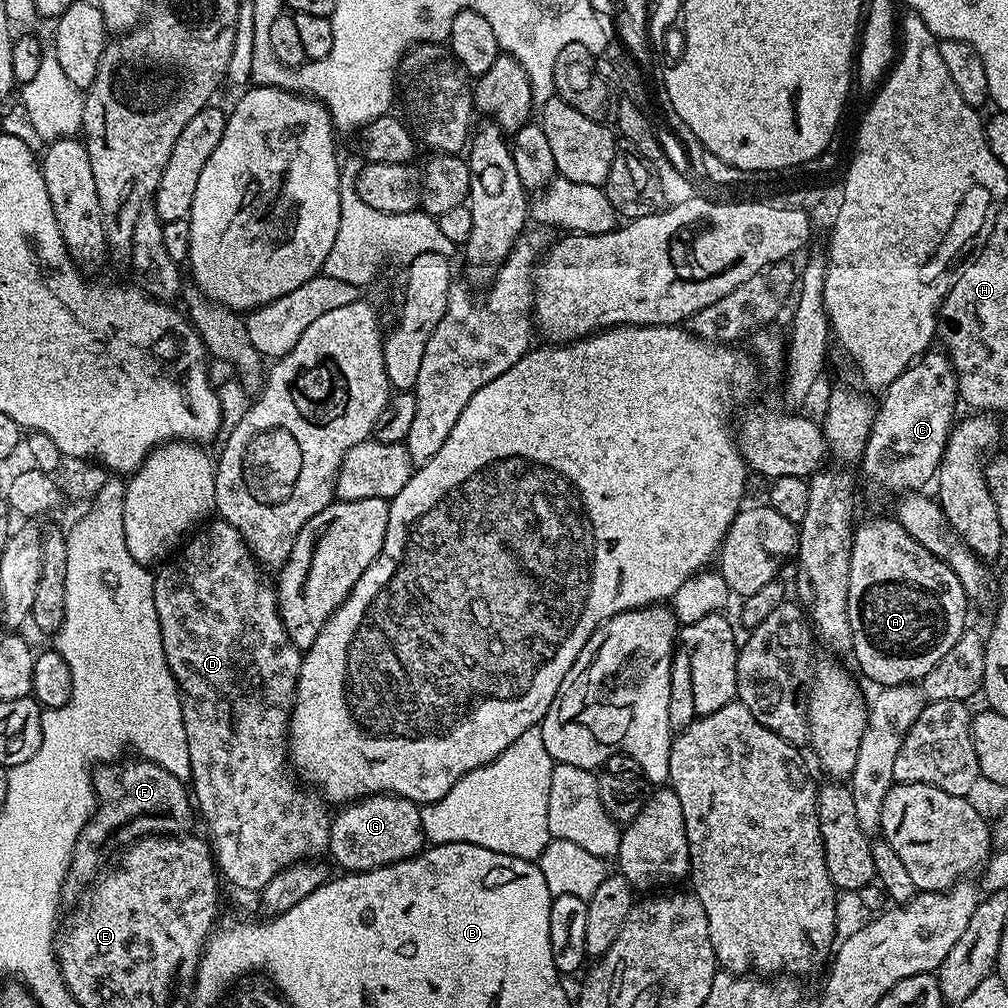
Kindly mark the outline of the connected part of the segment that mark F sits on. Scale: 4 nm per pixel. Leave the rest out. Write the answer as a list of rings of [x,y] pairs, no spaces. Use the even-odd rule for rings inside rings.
[[[131,759],[101,763],[92,773],[92,785],[99,803],[74,846],[66,881],[69,889],[80,890],[91,885],[94,879],[92,868],[101,867],[100,851],[107,846],[111,836],[117,836],[123,842],[135,842],[146,836],[175,836],[191,829],[188,827],[192,824],[194,804],[185,781],[154,762]]]

